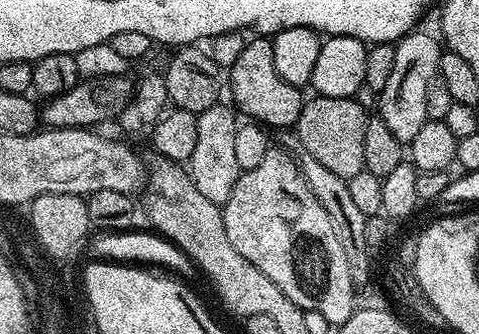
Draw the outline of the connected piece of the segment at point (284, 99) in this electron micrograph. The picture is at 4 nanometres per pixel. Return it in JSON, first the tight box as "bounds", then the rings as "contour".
{"bounds":[228,36,304,128],"contour":[[[254,36],[247,41],[244,52],[240,52],[236,64],[232,64],[232,68],[228,71],[228,90],[234,93],[233,105],[239,111],[242,109],[247,119],[267,128],[297,127],[304,105],[303,91],[288,84],[288,80],[284,80],[280,72],[276,72],[276,63],[272,57],[272,41],[269,37]]]}

